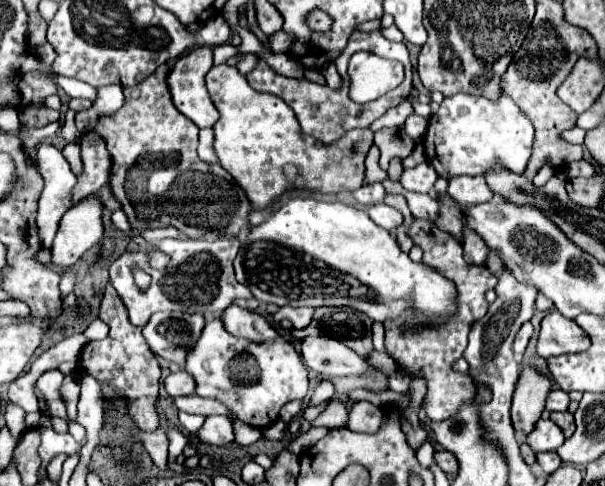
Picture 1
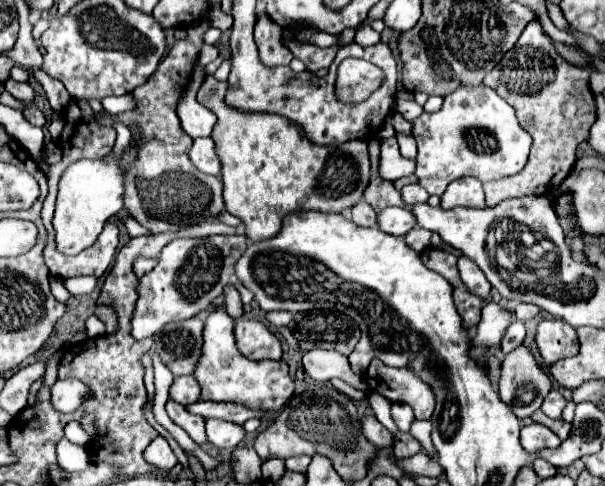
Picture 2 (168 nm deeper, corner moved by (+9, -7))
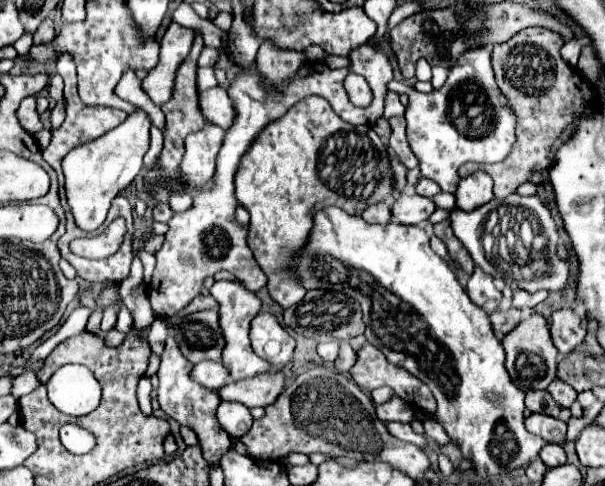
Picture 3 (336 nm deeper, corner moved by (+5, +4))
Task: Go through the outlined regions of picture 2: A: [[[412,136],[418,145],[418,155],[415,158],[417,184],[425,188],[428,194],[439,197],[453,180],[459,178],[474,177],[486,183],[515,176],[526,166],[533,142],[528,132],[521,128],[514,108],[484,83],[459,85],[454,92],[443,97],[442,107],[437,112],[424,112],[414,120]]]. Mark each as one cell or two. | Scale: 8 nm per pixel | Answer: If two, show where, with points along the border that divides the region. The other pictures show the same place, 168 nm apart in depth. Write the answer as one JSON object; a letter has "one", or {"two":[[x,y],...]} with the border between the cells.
{"A":"one"}

